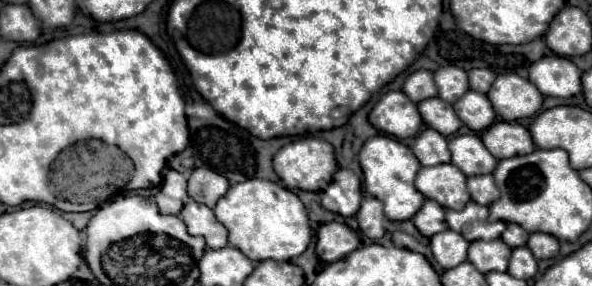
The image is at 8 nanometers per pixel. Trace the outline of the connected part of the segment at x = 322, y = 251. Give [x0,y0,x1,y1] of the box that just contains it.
[316,222,360,262]

